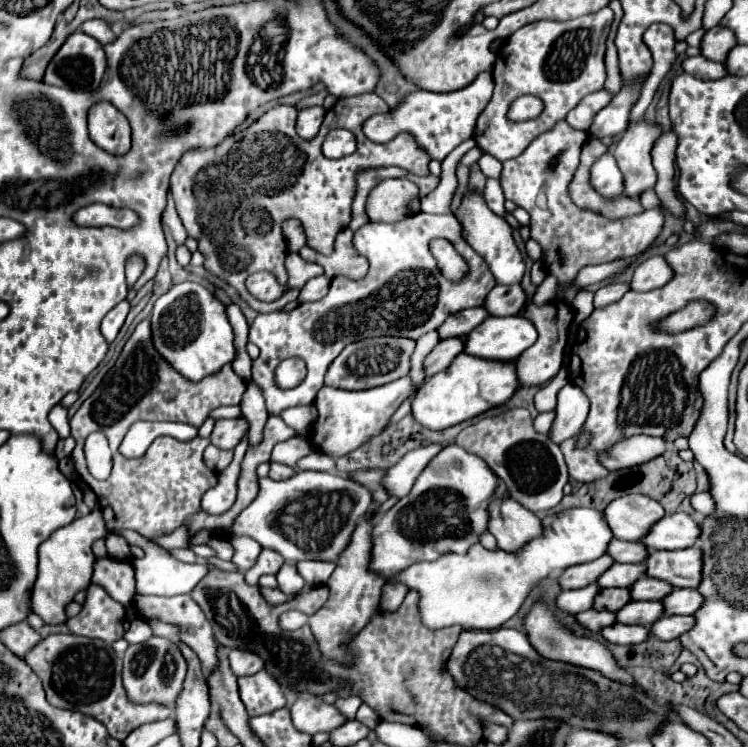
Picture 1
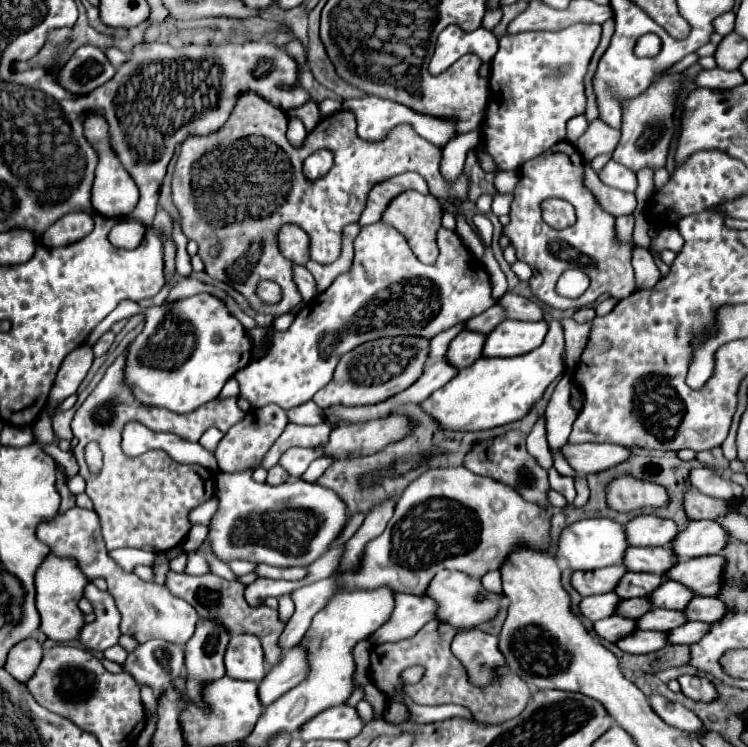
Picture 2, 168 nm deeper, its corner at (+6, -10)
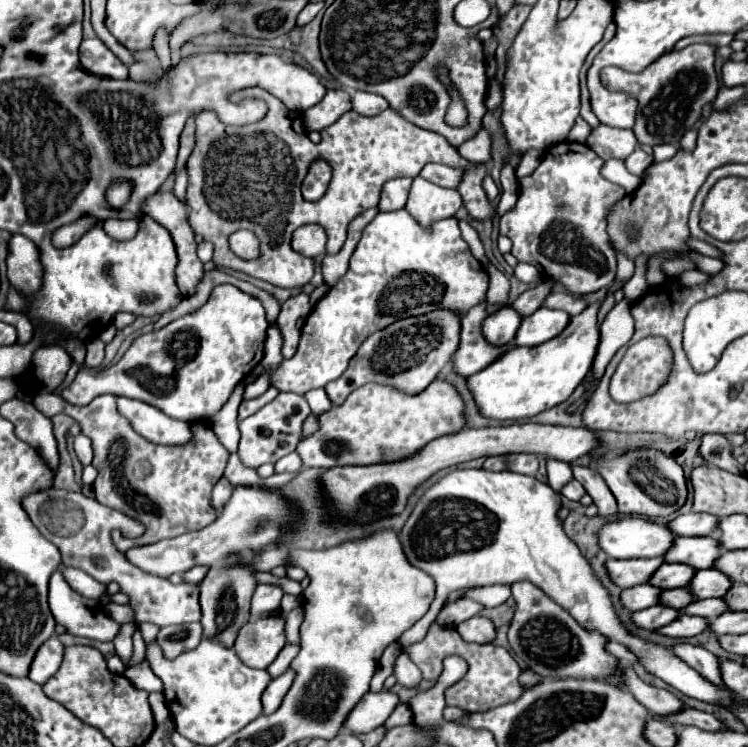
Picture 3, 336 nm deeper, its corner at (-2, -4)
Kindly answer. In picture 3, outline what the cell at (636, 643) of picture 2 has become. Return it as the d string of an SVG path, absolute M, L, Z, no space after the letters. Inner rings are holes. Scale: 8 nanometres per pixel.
M680 615L676 621L672 621L670 625L658 629L658 633L668 635L668 637L676 637L676 639L686 639L686 637L694 637L698 633L704 633L710 627L710 621L706 617L694 617L694 615Z

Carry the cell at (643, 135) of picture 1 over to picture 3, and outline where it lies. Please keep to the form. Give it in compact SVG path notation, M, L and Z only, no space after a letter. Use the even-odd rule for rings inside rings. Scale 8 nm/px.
M694 43L680 51L666 53L648 65L642 73L626 73L616 67L602 71L602 81L610 89L626 91L638 99L638 115L634 125L634 135L640 143L660 145L678 143L682 133L692 129L700 119L704 105L712 103L718 93L718 75L714 71L716 47L710 43Z

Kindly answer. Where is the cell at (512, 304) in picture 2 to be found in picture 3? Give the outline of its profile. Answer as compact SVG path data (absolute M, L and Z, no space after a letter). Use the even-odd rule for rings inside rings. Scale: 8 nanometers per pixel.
M560 291L560 293L552 293L552 295L546 299L544 307L550 307L550 309L566 309L566 313L578 315L578 313L582 313L582 311L588 307L588 303L586 303L582 297L574 295L574 293Z

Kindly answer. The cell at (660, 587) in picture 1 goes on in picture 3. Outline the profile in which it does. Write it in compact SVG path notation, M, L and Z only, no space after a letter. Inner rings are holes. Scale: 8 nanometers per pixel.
M702 569L702 571L696 571L696 575L688 587L698 599L724 597L724 593L732 587L732 581L726 573L722 573L718 569Z

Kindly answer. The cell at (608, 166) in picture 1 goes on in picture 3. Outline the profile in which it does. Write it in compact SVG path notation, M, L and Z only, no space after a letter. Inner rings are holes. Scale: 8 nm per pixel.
M638 147L638 149L636 149L624 163L626 163L626 169L628 169L630 173L634 173L634 175L642 175L644 169L646 169L652 161L654 161L654 157L648 155L648 153L644 153L644 151Z

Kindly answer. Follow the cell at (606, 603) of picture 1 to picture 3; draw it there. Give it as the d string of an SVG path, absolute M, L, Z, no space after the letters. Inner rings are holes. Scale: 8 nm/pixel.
M688 587L668 589L668 591L662 591L662 595L660 595L660 603L668 605L668 607L674 607L674 609L682 609L682 607L694 603L694 601L696 601L696 597L690 593Z

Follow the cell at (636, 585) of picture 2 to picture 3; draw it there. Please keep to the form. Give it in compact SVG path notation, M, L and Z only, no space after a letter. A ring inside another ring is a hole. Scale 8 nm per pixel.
M664 563L658 567L658 571L652 575L650 585L660 589L676 589L676 587L688 587L690 579L694 577L696 569L684 563Z

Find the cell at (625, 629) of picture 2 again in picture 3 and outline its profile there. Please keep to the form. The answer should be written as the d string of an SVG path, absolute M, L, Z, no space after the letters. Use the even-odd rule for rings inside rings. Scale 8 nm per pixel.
M654 605L650 609L642 609L632 615L632 621L644 629L660 629L662 625L668 625L670 621L676 619L678 619L678 611L666 605Z

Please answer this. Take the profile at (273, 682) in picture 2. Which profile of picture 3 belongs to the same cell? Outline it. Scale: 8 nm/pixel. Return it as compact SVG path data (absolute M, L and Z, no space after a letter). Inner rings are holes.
M288 669L284 675L280 675L280 677L276 677L276 679L270 681L270 685L266 687L266 691L264 691L264 695L262 695L264 715L270 715L270 713L274 713L274 711L280 707L284 695L288 693L288 689L290 689L290 685L292 685L292 681L294 681L294 675L296 675L296 673L294 673L292 669Z

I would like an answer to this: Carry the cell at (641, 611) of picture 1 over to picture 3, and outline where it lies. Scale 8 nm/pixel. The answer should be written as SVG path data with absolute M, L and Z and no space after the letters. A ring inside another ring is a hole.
M700 599L700 601L694 601L692 605L680 609L680 613L702 615L702 617L708 617L708 619L714 619L720 613L726 613L726 611L728 611L728 605L726 605L724 599Z

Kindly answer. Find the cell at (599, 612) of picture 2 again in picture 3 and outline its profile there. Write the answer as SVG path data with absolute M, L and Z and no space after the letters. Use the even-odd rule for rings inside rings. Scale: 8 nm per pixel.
M636 585L636 587L628 587L622 591L620 599L624 603L624 607L628 607L630 611L640 611L640 609L648 609L654 607L658 603L662 589L654 589L654 585Z

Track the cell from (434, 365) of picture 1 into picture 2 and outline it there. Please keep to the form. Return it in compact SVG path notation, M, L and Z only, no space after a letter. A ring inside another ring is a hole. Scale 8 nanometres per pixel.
M462 331L458 333L450 345L448 345L448 351L446 351L446 361L452 365L452 367L468 367L470 363L474 363L480 353L482 353L482 345L484 345L484 339L486 335L482 333L474 333L474 331Z

